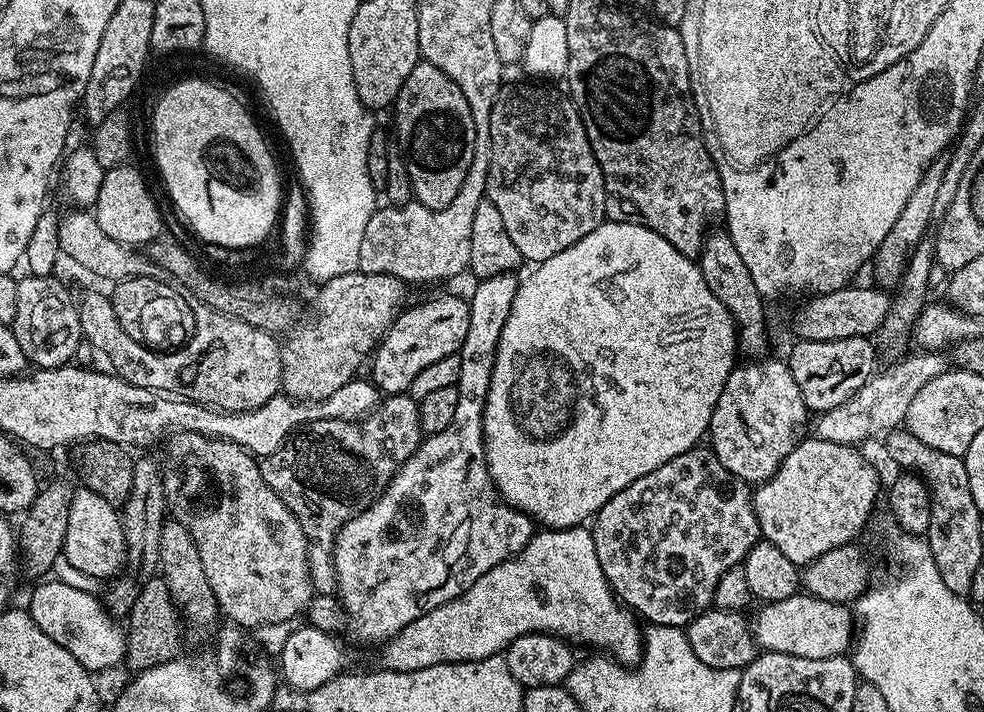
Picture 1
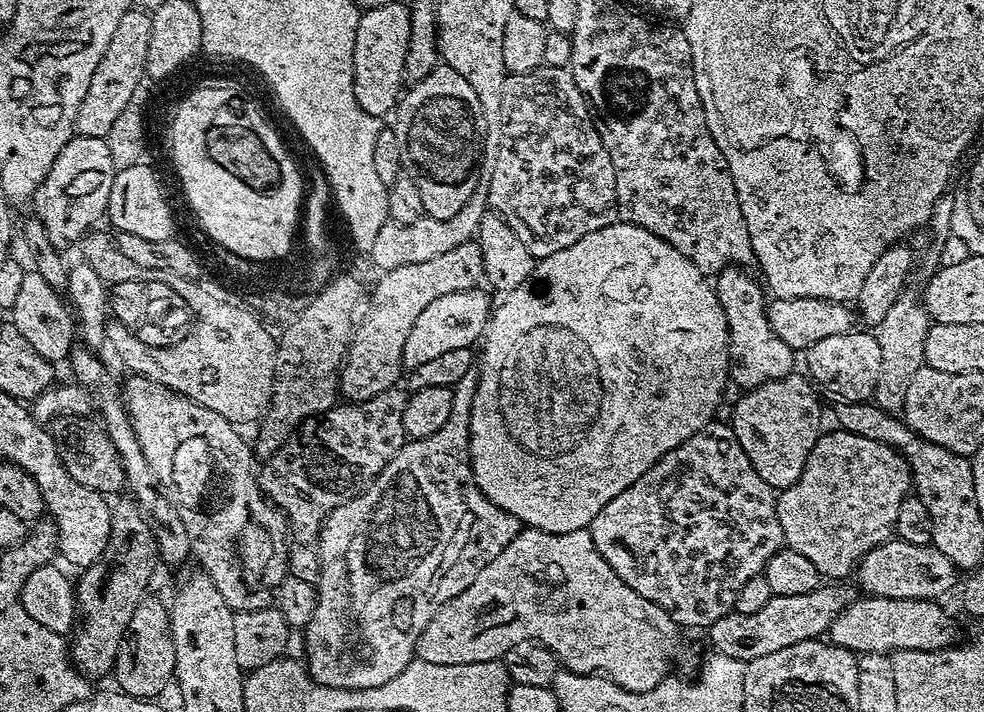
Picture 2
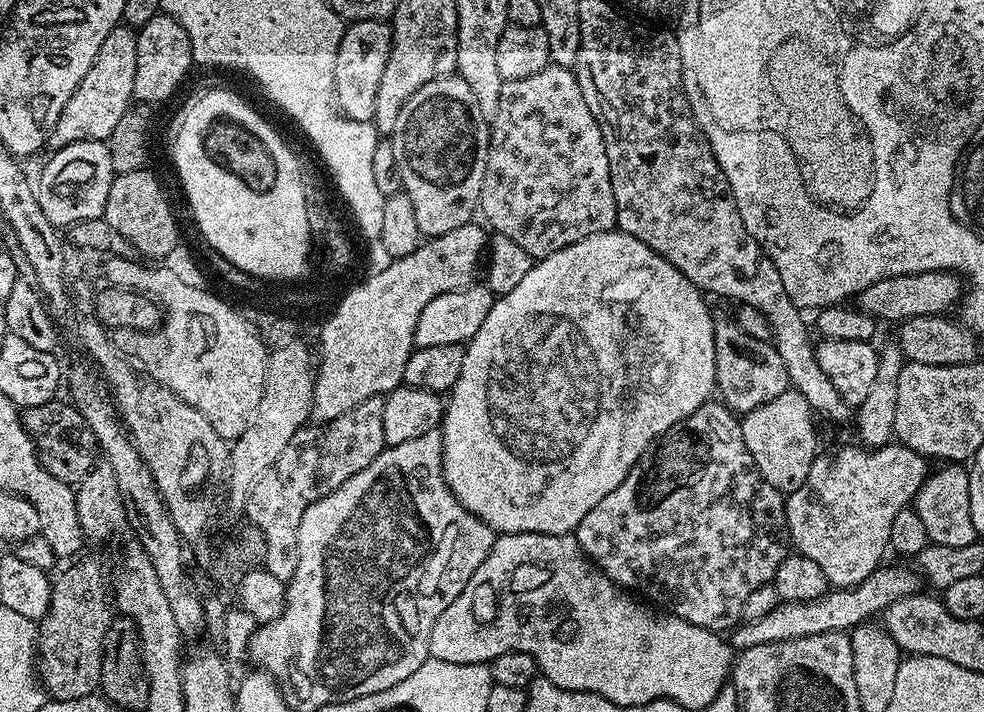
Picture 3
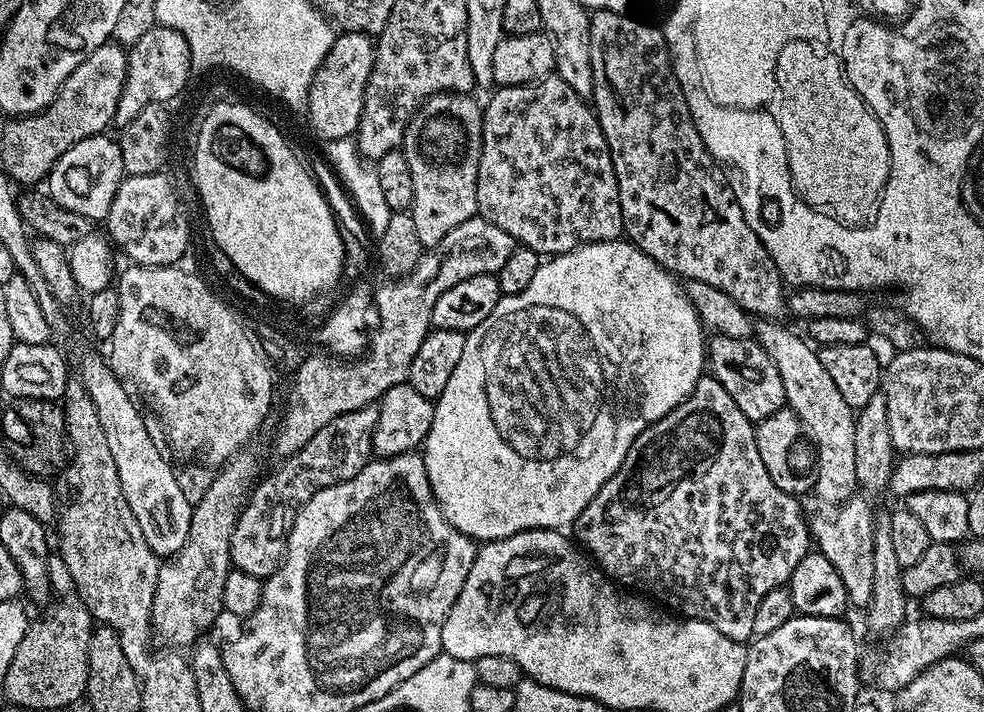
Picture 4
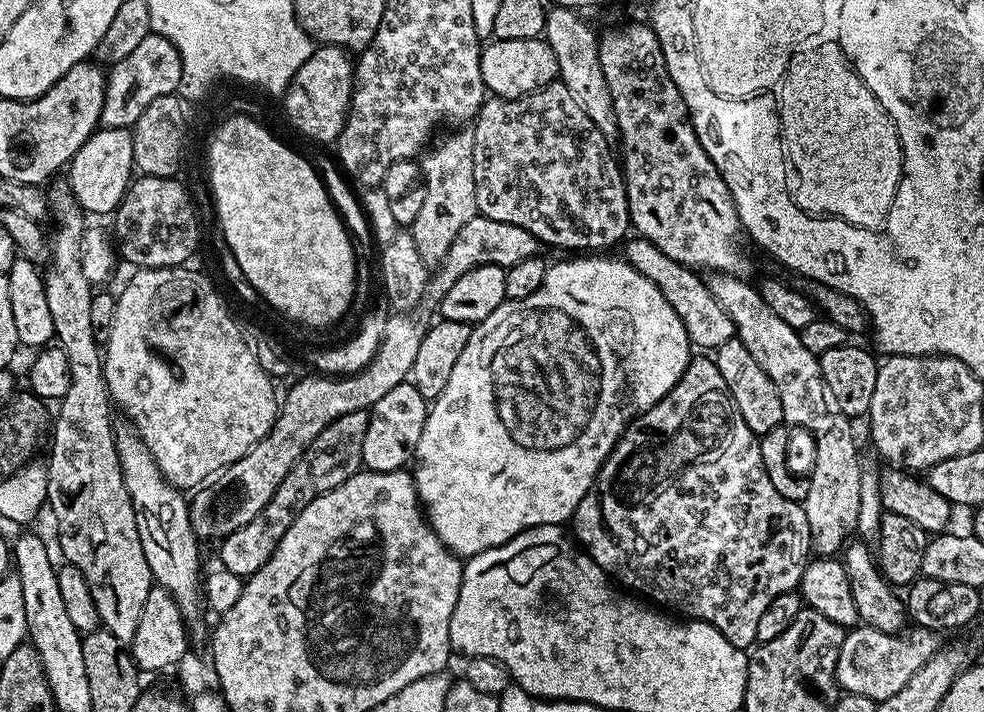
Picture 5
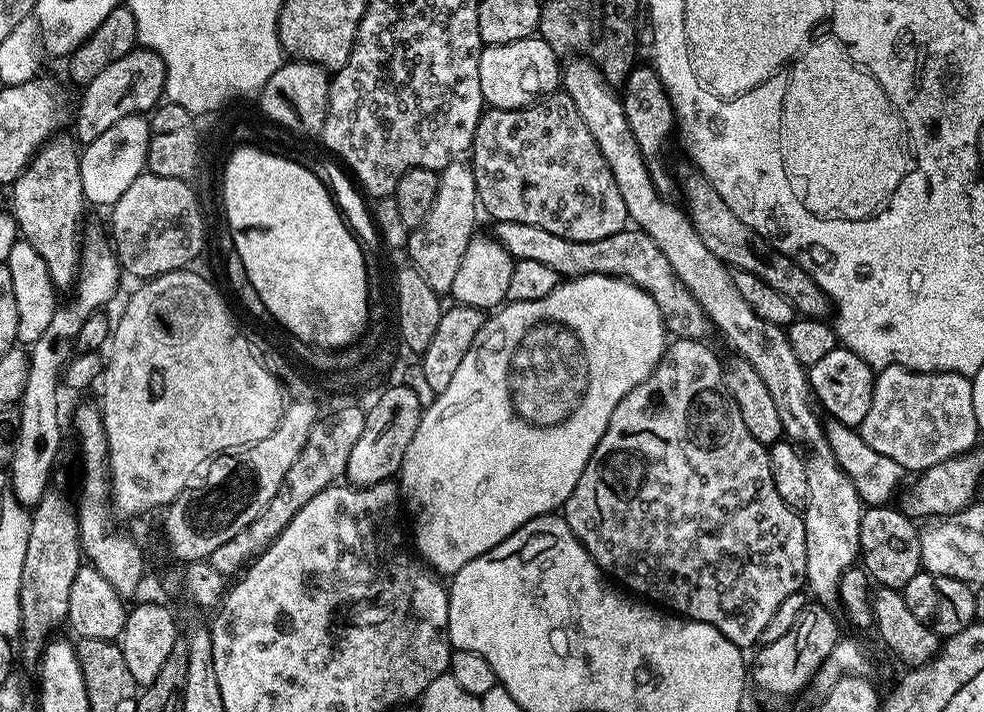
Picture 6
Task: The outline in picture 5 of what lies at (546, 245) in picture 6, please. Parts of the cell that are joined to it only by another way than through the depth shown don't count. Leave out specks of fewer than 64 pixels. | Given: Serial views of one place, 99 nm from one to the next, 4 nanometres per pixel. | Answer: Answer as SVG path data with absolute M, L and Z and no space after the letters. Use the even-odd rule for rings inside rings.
M478 214L470 218L470 222L462 226L462 230L458 230L458 238L454 238L454 246L450 246L450 254L446 254L444 261L429 275L424 290L424 300L439 302L446 294L446 290L450 290L450 286L454 286L454 282L462 278L462 274L478 266L489 264L506 270L525 258L537 255L541 248L540 240L534 238L530 230L522 230L522 226L510 226L510 222L494 222L494 218L486 218ZM633 235L625 239L623 248L622 256L628 261L628 265L638 270L638 274L650 278L650 282L654 282L654 286L662 290L662 298L666 298L666 302L674 306L674 314L682 318L682 326L686 326L686 334L692 341L693 349L715 350L736 339L736 327L734 322L730 322L730 314L726 314L726 310L718 306L718 298L710 294L705 277L699 271L674 262L674 258L666 258L666 254L662 254L662 250L658 250L658 246L654 246L654 242L644 236Z

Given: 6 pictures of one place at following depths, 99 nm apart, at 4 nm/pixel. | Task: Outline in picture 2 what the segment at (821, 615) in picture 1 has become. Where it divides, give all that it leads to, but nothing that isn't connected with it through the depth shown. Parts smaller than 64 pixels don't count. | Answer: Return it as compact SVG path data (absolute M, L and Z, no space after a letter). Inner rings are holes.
M865 595L847 604L843 612L832 618L827 635L831 643L842 646L857 654L878 652L895 654L898 652L936 652L940 648L951 648L957 643L956 624L940 609L941 605L934 600L899 600Z

